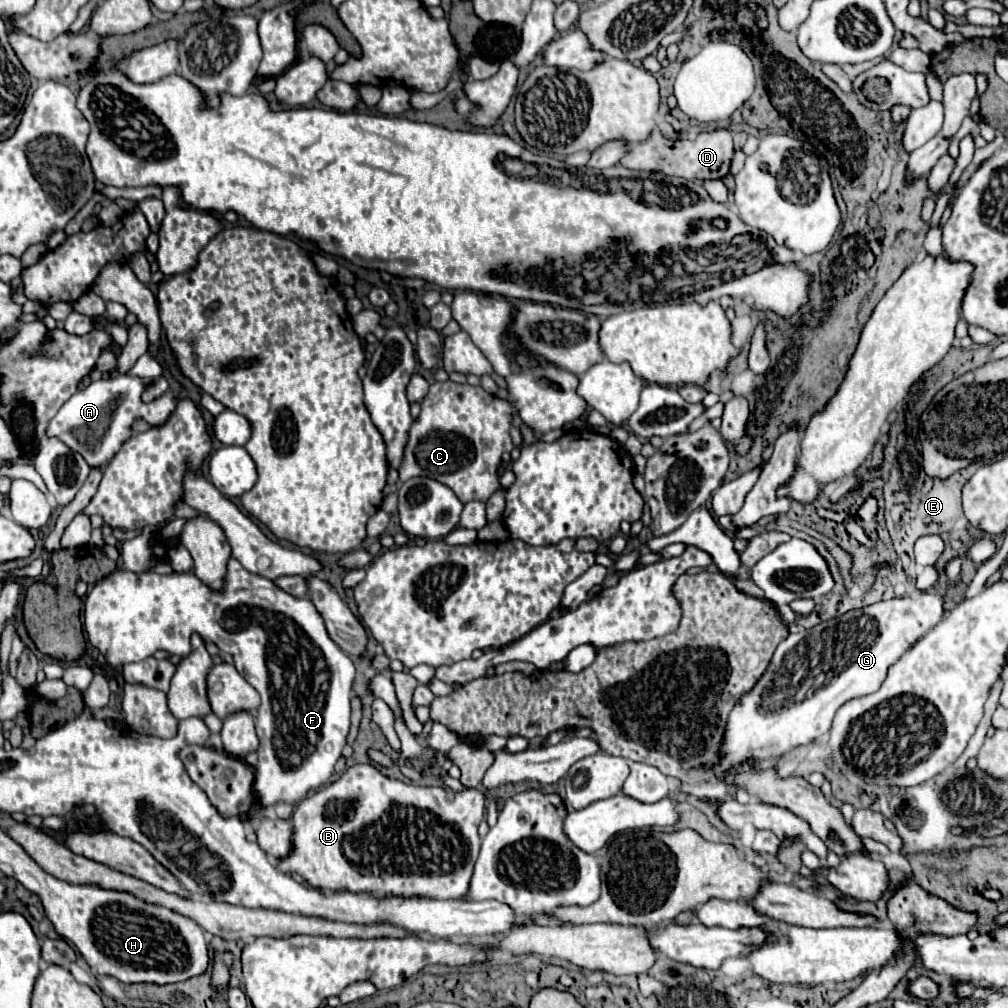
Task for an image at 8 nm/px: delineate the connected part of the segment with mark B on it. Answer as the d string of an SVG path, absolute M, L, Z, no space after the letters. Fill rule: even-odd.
M357 764L345 770L345 774L331 782L329 786L319 788L315 794L309 794L295 810L291 822L293 822L293 852L281 860L277 864L277 868L281 872L299 872L313 888L321 888L321 890L349 890L349 892L369 892L373 896L429 896L429 898L465 898L467 890L469 890L469 882L471 882L471 874L473 874L473 866L479 854L479 846L481 846L481 838L477 834L479 822L483 820L483 812L485 812L485 796L481 790L473 790L473 788L465 788L463 792L457 792L453 796L447 796L445 788L431 788L431 786L413 786L413 784L405 784L401 780L391 780L387 776L383 776L373 764Z

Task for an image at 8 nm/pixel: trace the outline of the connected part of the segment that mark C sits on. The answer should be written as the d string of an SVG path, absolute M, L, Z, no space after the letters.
M451 380L431 384L429 394L425 396L421 404L421 414L409 430L403 462L399 466L399 480L405 482L415 476L427 476L449 486L461 502L471 502L471 500L487 502L491 494L501 490L501 482L499 482L501 454L513 450L513 442L509 434L511 412L513 412L513 406L507 400L487 394L481 386L473 388L469 384L455 384Z

